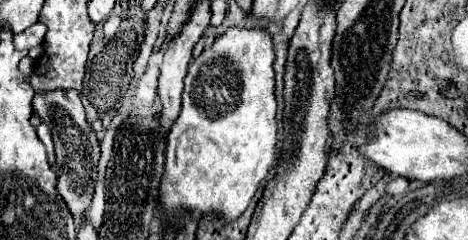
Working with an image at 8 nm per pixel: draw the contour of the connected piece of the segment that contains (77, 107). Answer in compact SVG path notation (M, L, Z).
M50 90L50 92L36 92L32 100L34 112L40 116L44 124L50 126L54 150L56 150L56 164L58 164L58 190L76 222L80 222L80 214L90 208L94 184L96 184L96 166L100 158L100 146L94 130L88 126L84 118L84 106L76 90Z

